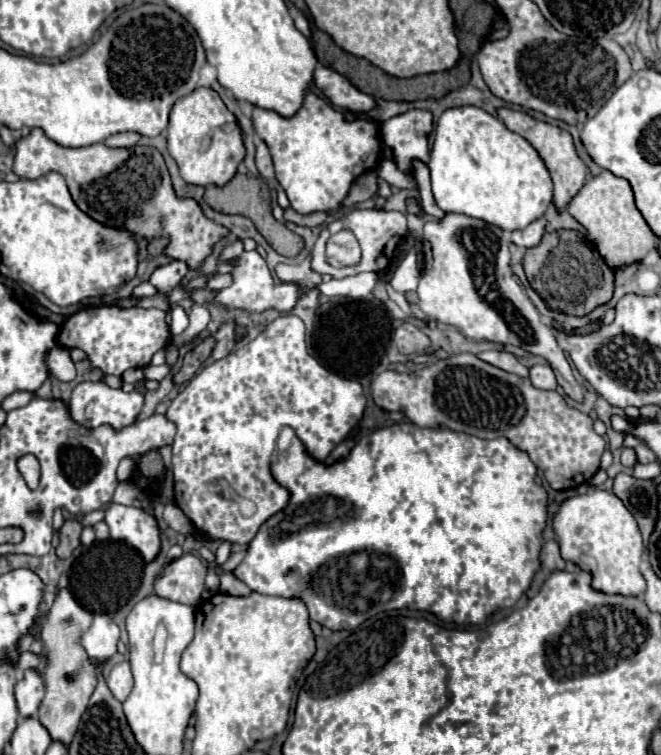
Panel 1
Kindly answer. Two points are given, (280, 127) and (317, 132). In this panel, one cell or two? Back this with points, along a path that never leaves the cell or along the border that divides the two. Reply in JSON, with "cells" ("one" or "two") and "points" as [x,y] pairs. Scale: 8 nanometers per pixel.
{"cells":"one","points":[[299,125]]}

